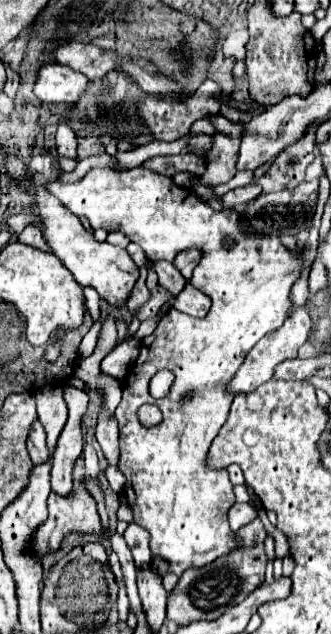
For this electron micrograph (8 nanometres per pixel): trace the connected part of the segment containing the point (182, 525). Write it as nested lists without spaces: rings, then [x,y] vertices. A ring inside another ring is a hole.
[[[98,166],[98,168],[92,168],[80,182],[70,182],[70,184],[66,184],[66,182],[56,180],[56,182],[48,182],[48,184],[46,184],[46,190],[48,190],[52,196],[56,196],[56,198],[58,198],[70,212],[74,212],[78,218],[80,218],[80,216],[86,216],[86,218],[90,220],[90,226],[92,226],[94,230],[104,228],[104,230],[108,230],[108,232],[122,232],[122,234],[126,234],[132,242],[136,242],[136,244],[146,252],[146,258],[152,260],[152,262],[156,262],[156,260],[168,260],[168,262],[172,262],[174,256],[176,256],[178,252],[188,250],[188,248],[198,248],[198,250],[202,251],[202,259],[194,269],[189,282],[193,286],[196,286],[196,288],[200,288],[204,294],[208,294],[208,296],[212,298],[212,308],[210,308],[208,316],[206,316],[206,318],[195,318],[174,308],[171,308],[168,311],[162,320],[158,322],[156,330],[140,342],[140,356],[138,356],[138,360],[134,362],[132,370],[130,370],[128,376],[126,376],[122,402],[118,404],[118,408],[116,408],[116,412],[114,412],[114,416],[116,416],[116,420],[118,420],[118,426],[120,426],[120,462],[118,462],[118,468],[120,468],[120,472],[122,472],[124,478],[126,478],[126,484],[124,484],[124,498],[126,498],[126,504],[128,504],[128,506],[132,508],[132,512],[134,512],[134,522],[140,524],[142,528],[146,528],[146,530],[150,532],[150,552],[152,552],[152,556],[160,556],[162,560],[166,560],[166,562],[168,562],[168,572],[172,572],[172,574],[176,574],[176,576],[180,578],[180,576],[184,574],[184,570],[188,570],[188,568],[202,568],[202,566],[206,566],[206,564],[210,564],[210,562],[214,562],[214,560],[218,560],[218,558],[222,558],[222,556],[228,556],[230,552],[234,552],[236,548],[242,546],[242,542],[238,540],[236,532],[232,532],[232,530],[230,530],[230,524],[228,524],[228,510],[230,510],[232,504],[236,502],[236,500],[234,500],[234,490],[232,490],[234,486],[232,486],[232,482],[230,482],[230,478],[228,478],[228,470],[226,470],[226,468],[224,468],[224,470],[222,470],[222,468],[210,468],[210,466],[204,464],[204,460],[206,460],[206,454],[208,454],[208,450],[210,450],[212,440],[216,438],[218,430],[220,430],[222,424],[226,422],[230,404],[232,404],[232,400],[234,400],[234,394],[226,390],[226,384],[234,378],[236,370],[242,366],[242,362],[244,362],[246,354],[252,350],[252,346],[254,346],[260,338],[264,338],[268,332],[278,330],[278,328],[284,324],[286,316],[288,316],[288,310],[290,310],[290,306],[292,306],[292,304],[290,304],[290,288],[292,288],[292,284],[298,280],[298,276],[300,276],[300,268],[302,268],[302,246],[304,246],[304,242],[298,242],[300,250],[298,250],[298,254],[294,254],[294,252],[290,252],[288,248],[282,246],[282,242],[280,242],[278,236],[252,236],[252,232],[242,224],[242,216],[240,216],[238,212],[234,212],[234,210],[216,212],[216,210],[212,210],[204,200],[200,200],[198,196],[194,196],[194,192],[176,186],[176,184],[172,182],[172,178],[166,178],[166,176],[162,176],[162,174],[156,174],[156,172],[152,172],[152,170],[144,168],[144,166],[132,168],[132,170],[128,170],[128,172],[116,172],[116,170],[100,168],[100,166]],[[224,236],[234,238],[234,248],[226,250],[226,248],[222,246],[222,238],[224,238]],[[162,368],[166,368],[166,370],[170,370],[170,372],[174,374],[174,382],[172,382],[172,386],[170,386],[168,396],[156,400],[156,398],[152,398],[152,396],[148,394],[148,382],[150,382],[150,378],[152,378],[158,370],[162,370]],[[142,404],[156,404],[156,406],[162,410],[162,416],[164,416],[164,418],[162,418],[162,422],[160,422],[158,426],[146,428],[146,426],[142,426],[142,424],[138,422],[138,414],[136,414],[136,412],[138,412],[138,408],[140,408]]]

